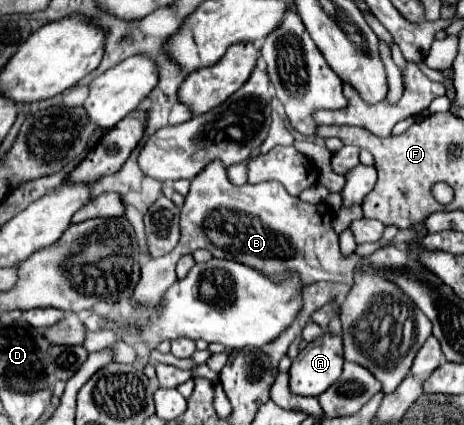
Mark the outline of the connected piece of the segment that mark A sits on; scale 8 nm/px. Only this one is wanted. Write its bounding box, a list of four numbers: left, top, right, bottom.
[289,333,343,397]

